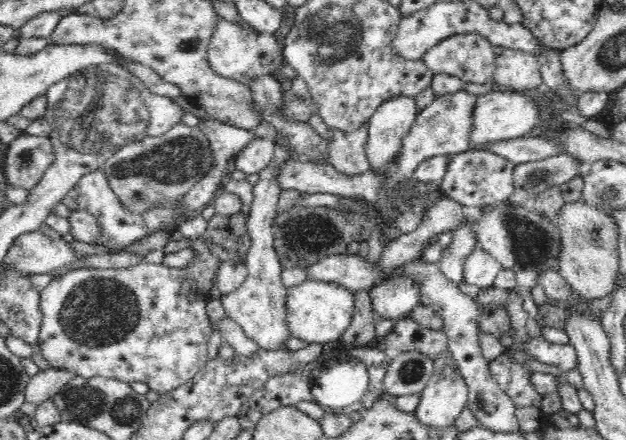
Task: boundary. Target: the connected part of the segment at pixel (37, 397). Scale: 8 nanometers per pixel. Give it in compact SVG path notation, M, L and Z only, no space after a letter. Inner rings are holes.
M53 367L44 371L40 370L37 374L30 376L24 390L25 402L39 405L51 400L74 376L75 374L68 370Z

